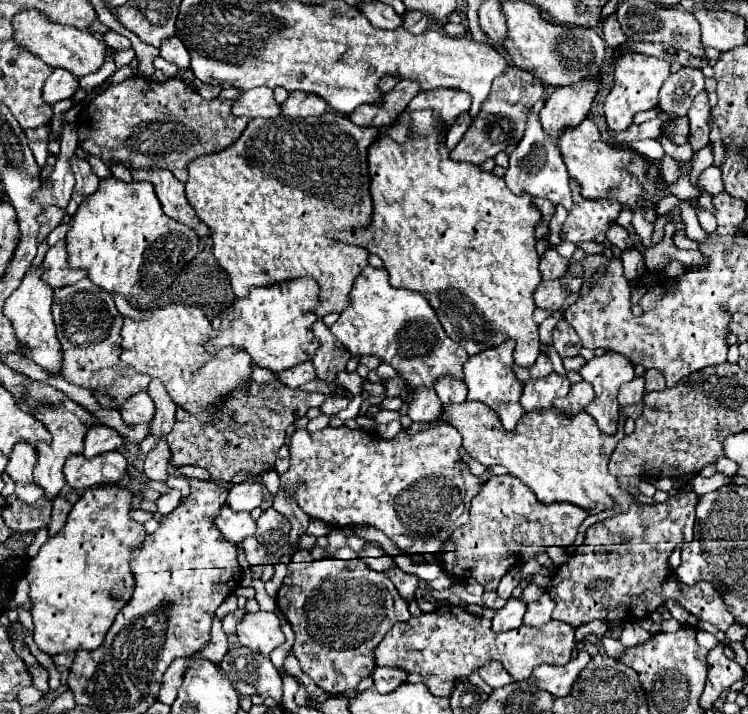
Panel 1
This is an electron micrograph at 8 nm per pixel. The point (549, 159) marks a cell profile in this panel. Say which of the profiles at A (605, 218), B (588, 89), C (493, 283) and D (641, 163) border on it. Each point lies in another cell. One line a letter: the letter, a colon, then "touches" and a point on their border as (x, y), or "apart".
A: touches (572, 201)
B: touches (543, 129)
C: touches (512, 191)
D: touches (562, 159)

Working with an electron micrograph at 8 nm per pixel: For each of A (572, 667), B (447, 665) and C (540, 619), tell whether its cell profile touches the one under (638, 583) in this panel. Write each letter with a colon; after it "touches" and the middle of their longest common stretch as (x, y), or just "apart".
A: apart
B: touches (564, 622)
C: touches (553, 601)

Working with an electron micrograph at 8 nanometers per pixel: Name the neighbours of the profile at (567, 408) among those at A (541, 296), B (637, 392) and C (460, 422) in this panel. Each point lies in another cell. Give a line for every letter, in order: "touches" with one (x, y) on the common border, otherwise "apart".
A: apart
B: apart
C: touches (564, 415)

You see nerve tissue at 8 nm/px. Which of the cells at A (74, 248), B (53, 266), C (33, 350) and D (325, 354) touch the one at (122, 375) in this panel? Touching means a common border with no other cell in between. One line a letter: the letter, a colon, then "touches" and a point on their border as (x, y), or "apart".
A: touches (98, 285)
B: touches (70, 284)
C: touches (55, 333)
D: apart

